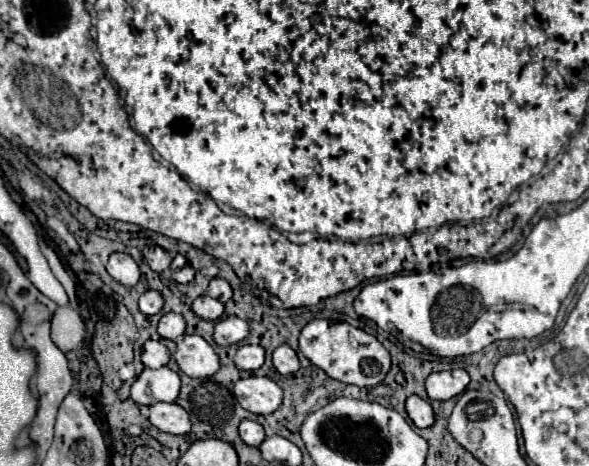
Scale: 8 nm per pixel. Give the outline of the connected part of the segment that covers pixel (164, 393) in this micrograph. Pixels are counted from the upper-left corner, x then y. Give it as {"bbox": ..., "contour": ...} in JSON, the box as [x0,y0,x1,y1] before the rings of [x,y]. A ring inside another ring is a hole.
{"bbox":[131,366,181,406],"contour":[[[167,366],[151,370],[145,368],[131,386],[131,398],[141,406],[153,406],[157,402],[175,402],[179,396],[181,380]]]}

